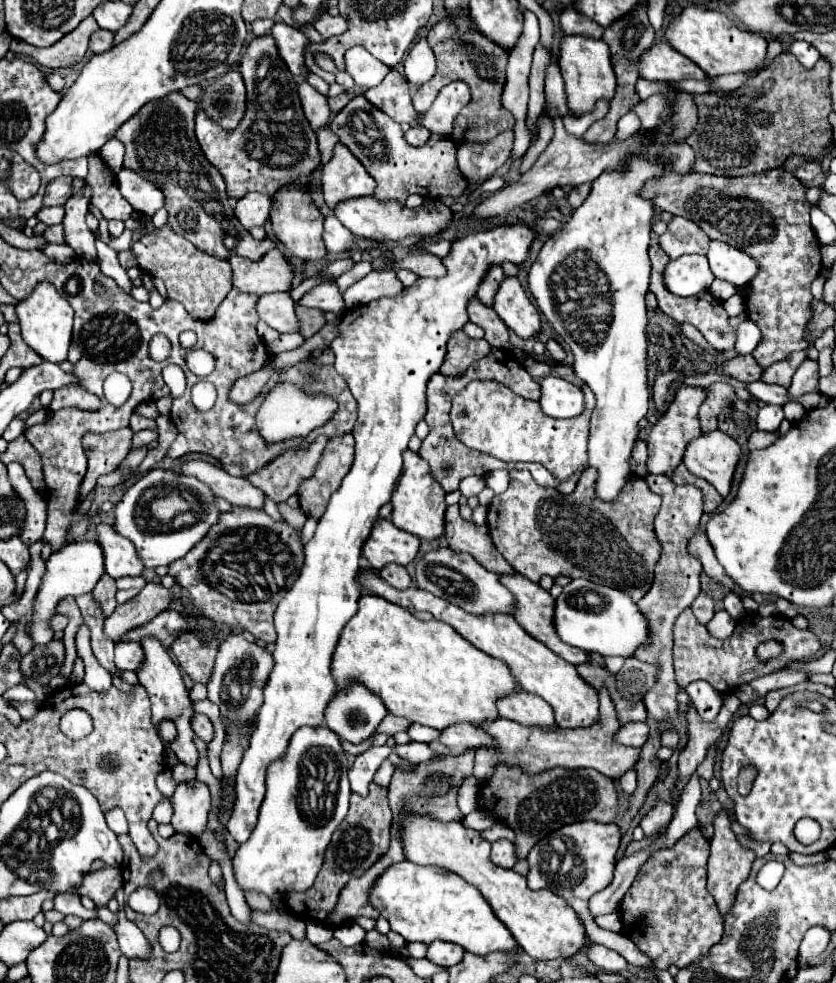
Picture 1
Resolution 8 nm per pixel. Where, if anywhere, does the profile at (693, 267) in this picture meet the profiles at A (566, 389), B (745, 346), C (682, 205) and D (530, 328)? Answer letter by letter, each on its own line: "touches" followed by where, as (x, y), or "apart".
A: apart
B: apart
C: apart
D: apart

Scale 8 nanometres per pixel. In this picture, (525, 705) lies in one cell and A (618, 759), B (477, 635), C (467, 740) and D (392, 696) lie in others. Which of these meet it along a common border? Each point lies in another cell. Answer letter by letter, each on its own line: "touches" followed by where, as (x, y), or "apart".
A: touches (527, 725)
B: touches (545, 701)
C: apart
D: touches (501, 698)

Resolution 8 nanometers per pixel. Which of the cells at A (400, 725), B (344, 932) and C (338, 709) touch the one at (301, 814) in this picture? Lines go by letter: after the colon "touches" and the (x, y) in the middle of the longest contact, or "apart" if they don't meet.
A: apart
B: apart
C: touches (332, 731)

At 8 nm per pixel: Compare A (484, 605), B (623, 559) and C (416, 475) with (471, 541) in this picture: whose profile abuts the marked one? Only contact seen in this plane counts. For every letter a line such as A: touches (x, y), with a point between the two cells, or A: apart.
A: touches (476, 558)
B: touches (499, 551)
C: touches (444, 520)

